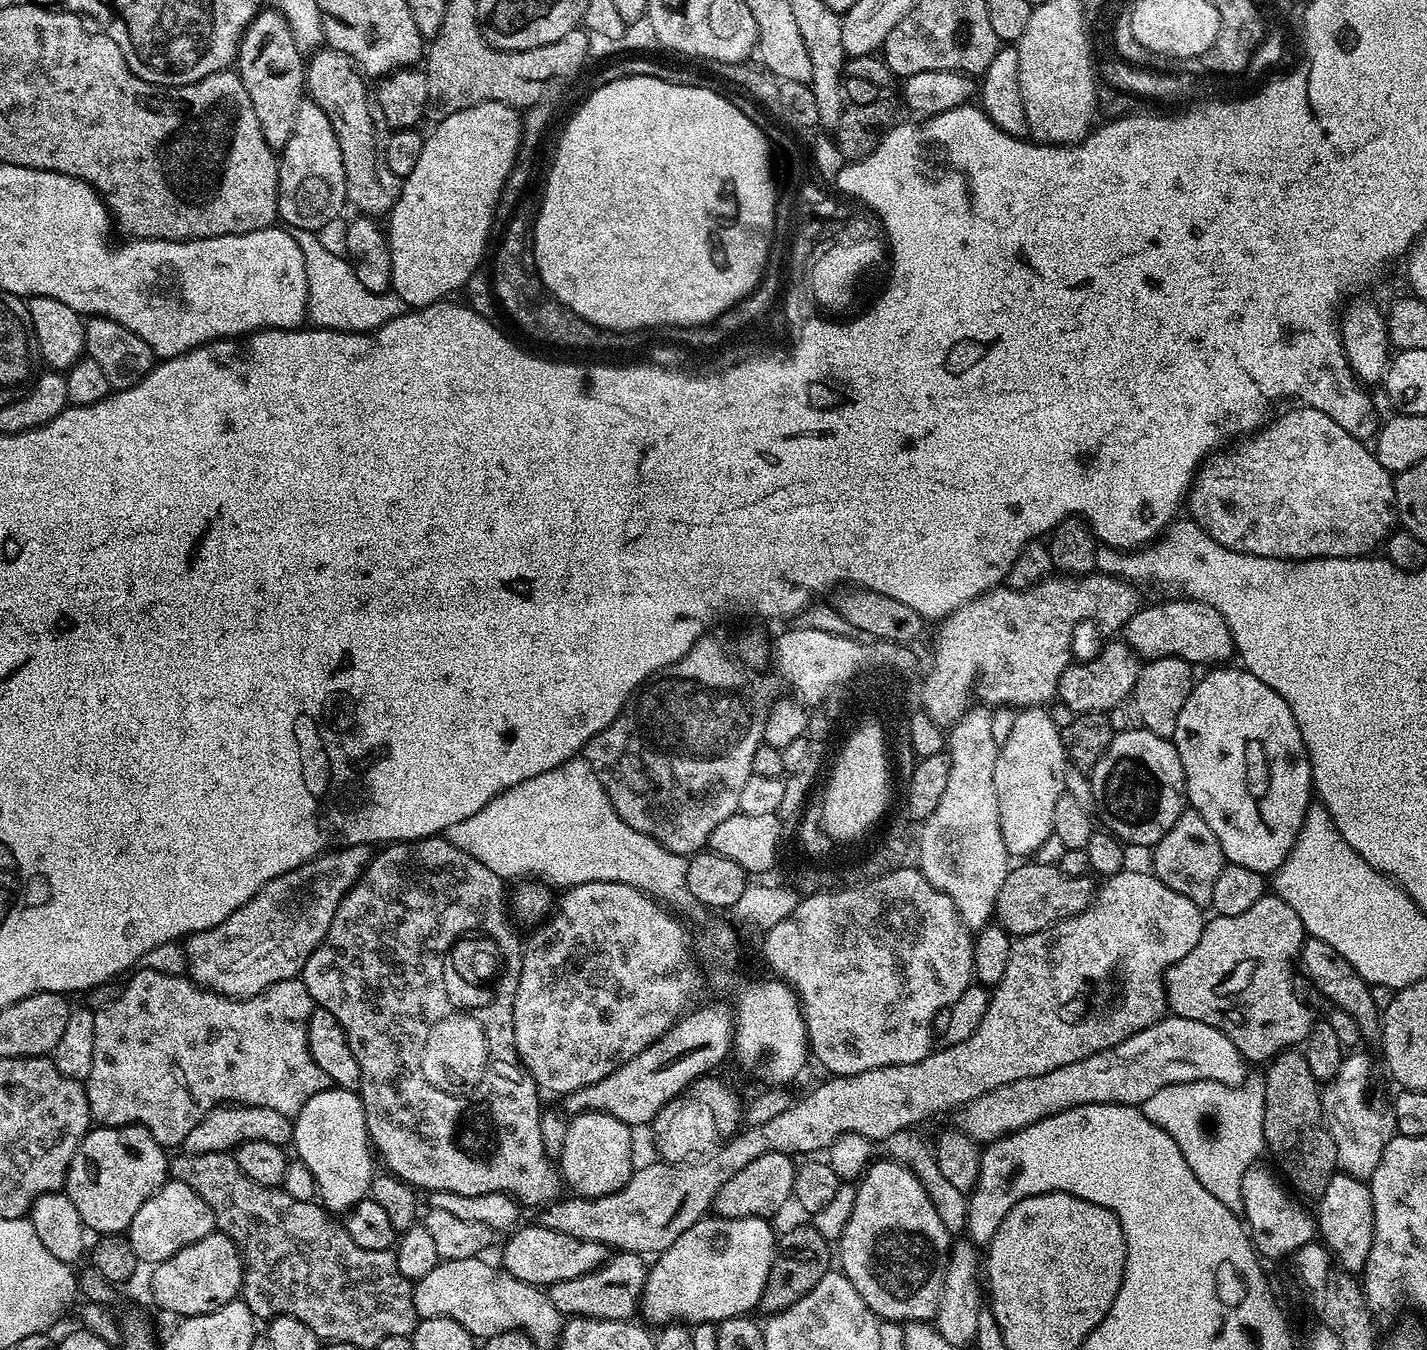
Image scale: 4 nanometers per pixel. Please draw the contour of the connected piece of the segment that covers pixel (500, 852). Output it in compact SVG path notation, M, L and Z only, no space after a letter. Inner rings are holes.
M583 758L567 760L554 770L546 770L534 778L523 780L518 786L507 788L502 795L495 796L489 804L482 806L478 814L450 826L446 839L508 882L532 877L548 886L571 886L601 880L634 886L657 901L667 902L669 905L680 904L689 899L686 886L689 857L672 852L654 838L622 822L598 774L594 774L590 762Z

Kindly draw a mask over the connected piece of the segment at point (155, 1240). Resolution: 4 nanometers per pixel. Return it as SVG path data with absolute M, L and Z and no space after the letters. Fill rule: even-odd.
M169 1179L152 1195L134 1214L127 1230L130 1246L134 1246L137 1261L155 1266L166 1258L178 1254L186 1246L198 1242L198 1238L206 1238L216 1228L216 1219L206 1206L206 1202L194 1189L180 1180Z

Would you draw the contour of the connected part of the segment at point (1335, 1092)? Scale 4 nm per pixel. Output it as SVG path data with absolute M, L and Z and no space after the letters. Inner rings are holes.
M1348 1052L1343 1057L1337 1072L1332 1079L1323 1085L1320 1101L1324 1107L1324 1122L1328 1125L1328 1132L1334 1138L1336 1147L1336 1162L1341 1173L1355 1176L1358 1180L1367 1181L1374 1174L1382 1154L1386 1150L1390 1139L1390 1120L1368 1101L1368 1087L1372 1084L1372 1060L1364 1052Z

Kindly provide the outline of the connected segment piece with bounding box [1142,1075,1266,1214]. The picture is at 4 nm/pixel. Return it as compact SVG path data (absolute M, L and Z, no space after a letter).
M1249 1075L1244 1083L1235 1086L1230 1084L1220 1084L1217 1080L1195 1080L1194 1082L1182 1082L1181 1084L1171 1084L1158 1094L1150 1094L1146 1102L1142 1105L1142 1111L1150 1122L1154 1122L1182 1150L1190 1170L1194 1170L1194 1178L1202 1182L1222 1206L1226 1206L1231 1212L1243 1213L1242 1204L1243 1190L1241 1184L1244 1176L1248 1172L1248 1167L1257 1163L1261 1159L1260 1155L1265 1155L1266 1145L1264 1142L1264 1082L1259 1075Z

